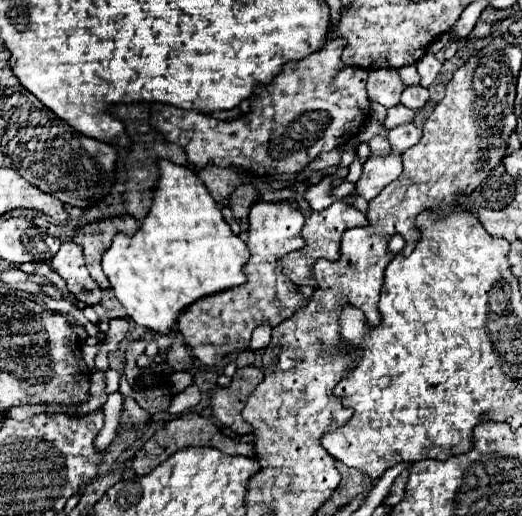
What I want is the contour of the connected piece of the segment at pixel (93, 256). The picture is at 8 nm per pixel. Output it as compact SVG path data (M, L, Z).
M118 215L118 217L102 217L98 221L92 221L88 225L78 227L78 245L84 247L86 265L92 267L90 275L98 281L102 289L108 287L108 279L104 277L104 271L100 267L102 253L110 247L110 241L116 233L134 235L138 229L138 221L130 215Z

